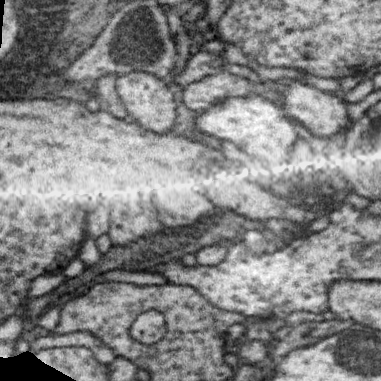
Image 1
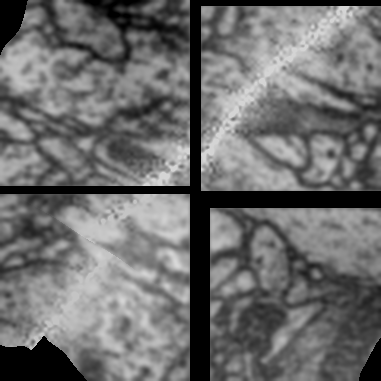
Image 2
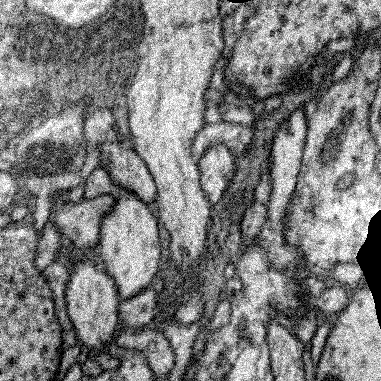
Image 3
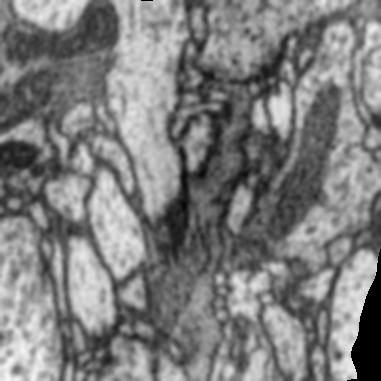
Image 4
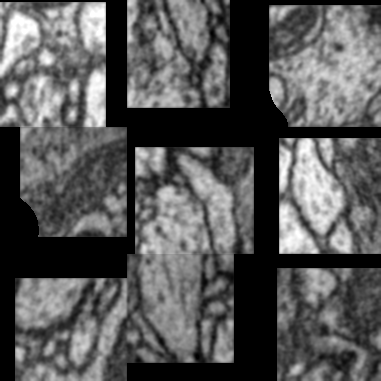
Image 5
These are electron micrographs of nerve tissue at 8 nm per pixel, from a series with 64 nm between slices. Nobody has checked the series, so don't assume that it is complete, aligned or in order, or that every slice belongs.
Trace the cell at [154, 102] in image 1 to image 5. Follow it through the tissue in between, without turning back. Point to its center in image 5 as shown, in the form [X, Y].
[326, 144]

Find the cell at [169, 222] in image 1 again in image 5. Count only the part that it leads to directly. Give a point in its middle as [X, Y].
[223, 354]

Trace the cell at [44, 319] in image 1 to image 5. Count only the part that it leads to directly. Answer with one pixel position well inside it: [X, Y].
[103, 302]

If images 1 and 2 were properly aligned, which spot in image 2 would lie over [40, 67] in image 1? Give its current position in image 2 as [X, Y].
[359, 313]

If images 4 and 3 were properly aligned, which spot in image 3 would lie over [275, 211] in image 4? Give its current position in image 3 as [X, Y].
[288, 225]

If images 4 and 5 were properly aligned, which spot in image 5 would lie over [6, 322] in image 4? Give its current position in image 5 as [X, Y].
[331, 48]

